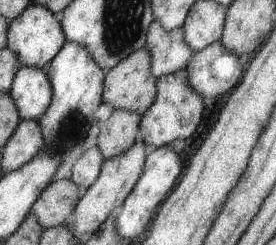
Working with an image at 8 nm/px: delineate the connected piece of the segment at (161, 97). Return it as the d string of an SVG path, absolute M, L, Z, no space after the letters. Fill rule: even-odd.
M180 70L159 77L155 103L151 105L147 112L144 112L143 124L140 125L142 142L145 145L162 147L172 143L178 137L188 139L196 131L196 127L200 125L200 119L202 119L202 113L204 113L204 100L190 82L180 79L185 74L187 74L186 70Z

